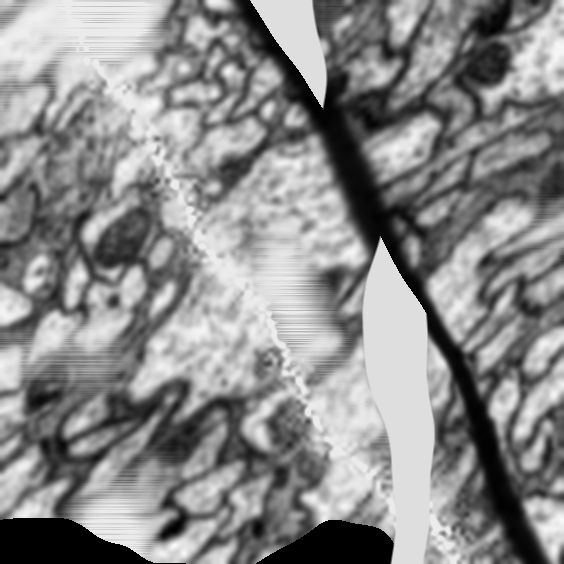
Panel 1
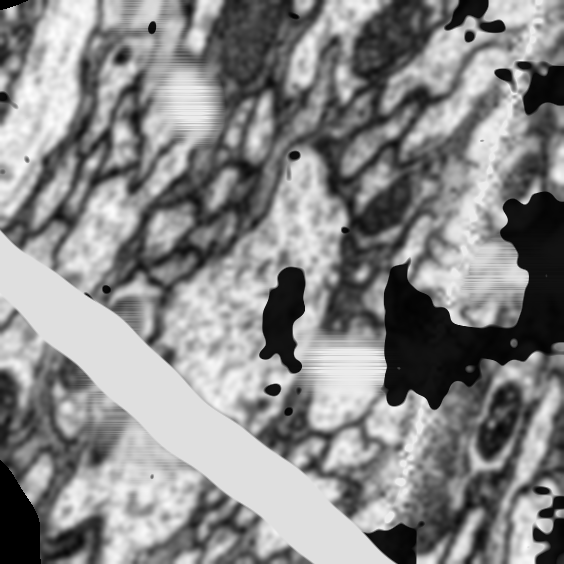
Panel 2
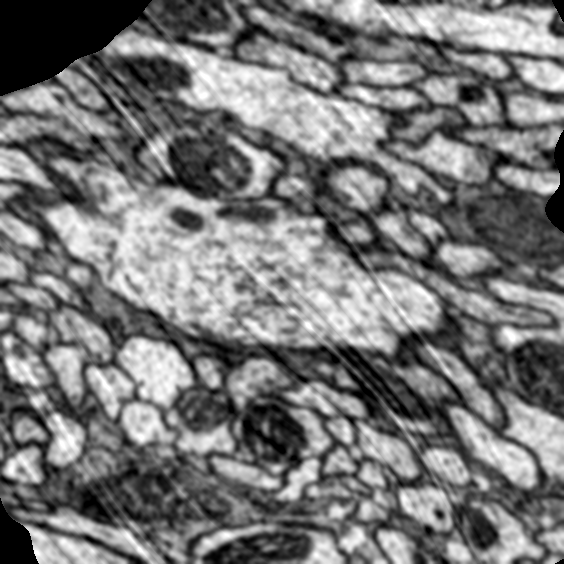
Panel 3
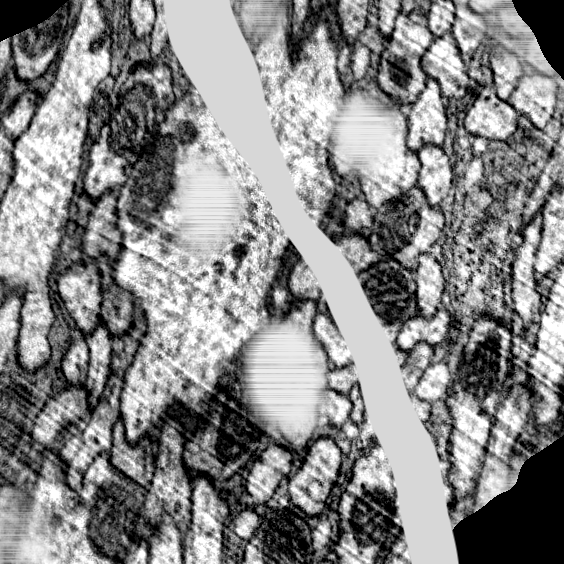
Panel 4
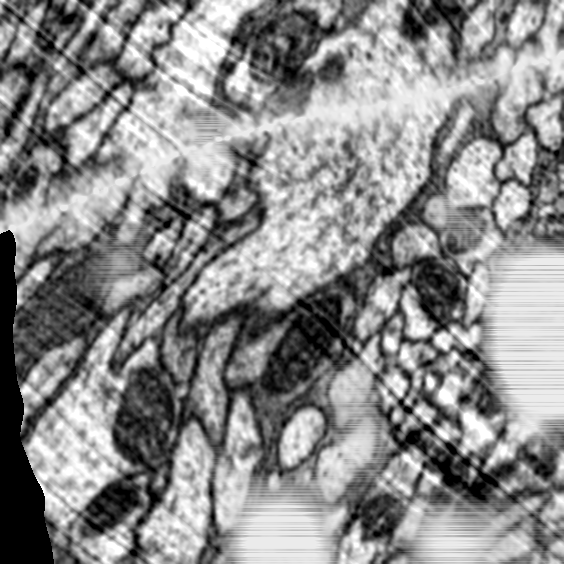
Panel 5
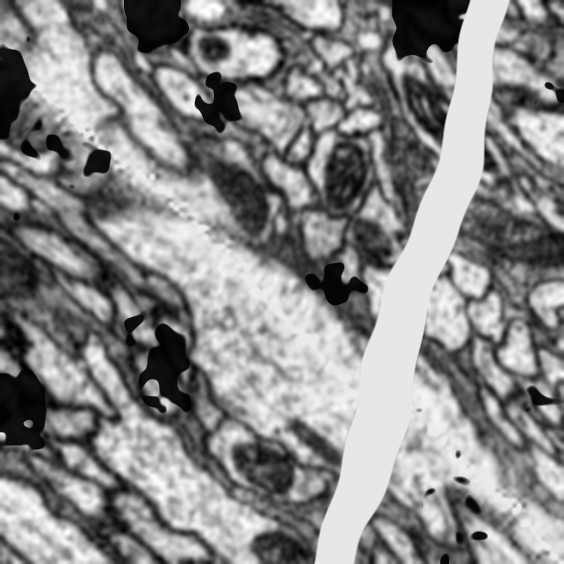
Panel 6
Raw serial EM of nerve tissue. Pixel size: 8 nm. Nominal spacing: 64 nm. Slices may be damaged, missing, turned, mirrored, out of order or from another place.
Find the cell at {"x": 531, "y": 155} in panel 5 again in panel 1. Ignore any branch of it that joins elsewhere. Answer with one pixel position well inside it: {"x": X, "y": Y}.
{"x": 54, "y": 330}

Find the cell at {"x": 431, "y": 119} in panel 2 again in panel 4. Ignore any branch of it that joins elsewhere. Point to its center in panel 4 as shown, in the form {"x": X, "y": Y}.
{"x": 202, "y": 547}

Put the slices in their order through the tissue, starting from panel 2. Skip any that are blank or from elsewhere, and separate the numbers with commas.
2, 6, 3, 5, 4, 1

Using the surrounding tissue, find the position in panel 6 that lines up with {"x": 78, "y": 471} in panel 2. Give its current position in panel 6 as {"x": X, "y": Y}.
{"x": 409, "y": 507}

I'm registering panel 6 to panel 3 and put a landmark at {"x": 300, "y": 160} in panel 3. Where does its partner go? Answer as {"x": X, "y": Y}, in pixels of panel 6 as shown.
{"x": 182, "y": 428}

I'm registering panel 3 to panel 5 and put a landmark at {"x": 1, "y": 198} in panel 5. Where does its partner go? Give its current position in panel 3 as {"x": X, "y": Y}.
{"x": 505, "y": 90}

